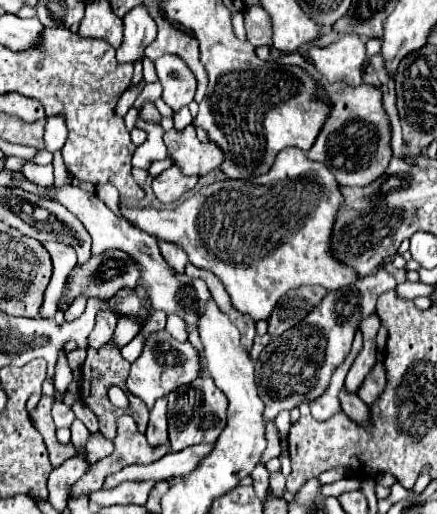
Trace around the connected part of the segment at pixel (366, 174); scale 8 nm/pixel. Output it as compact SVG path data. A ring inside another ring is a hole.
M290 53L284 55L280 59L276 59L278 63L284 65L300 65L306 71L310 71L312 77L316 77L318 81L322 81L330 93L330 99L334 103L334 109L328 117L328 121L322 127L322 133L318 135L316 143L312 145L312 149L308 151L308 157L314 161L320 161L324 165L330 167L330 171L336 175L340 185L356 185L356 187L366 187L372 181L376 181L378 177L382 177L382 173L386 173L386 167L392 159L392 145L390 145L390 119L388 113L384 111L384 103L382 103L382 91L374 85L338 85L338 83L328 83L310 63L308 57L300 55L300 53Z

